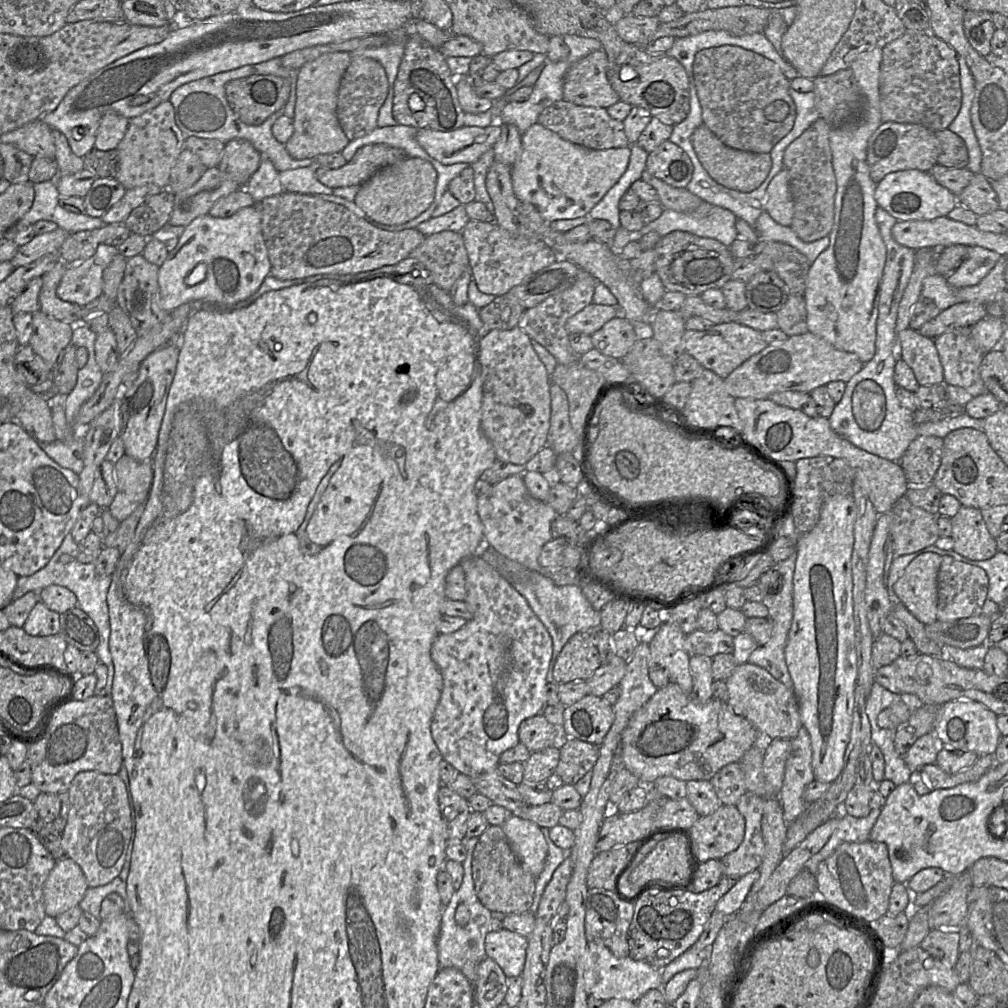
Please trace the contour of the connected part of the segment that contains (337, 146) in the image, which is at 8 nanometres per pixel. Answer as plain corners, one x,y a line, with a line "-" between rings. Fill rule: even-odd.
349,52
324,53
298,69
294,132
284,144
294,159
316,159
321,154
341,153
350,142
339,124
336,107
340,82
351,59

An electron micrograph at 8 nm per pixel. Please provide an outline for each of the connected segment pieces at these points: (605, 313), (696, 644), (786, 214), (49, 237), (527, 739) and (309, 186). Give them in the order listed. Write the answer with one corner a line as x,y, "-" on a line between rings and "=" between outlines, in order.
591,303
569,318
565,327
569,334
580,333
591,336
619,314
620,310
616,306
=
720,629
711,632
695,630
686,635
686,648
691,655
705,655
710,658
719,653
732,653
734,649
732,636
=
782,169
770,182
766,193
767,213
779,224
791,226
794,204
788,184
788,172
=
57,228
52,232
36,235
30,242
20,246
10,261
14,268
28,265
51,253
58,253
69,232
=
540,713
520,723
518,737
530,752
536,752
552,745
558,745
562,733
=
315,166
300,167
279,172
285,192
332,195
333,189
322,184
315,176

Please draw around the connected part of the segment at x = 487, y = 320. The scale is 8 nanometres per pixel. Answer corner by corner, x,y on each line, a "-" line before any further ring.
505,294
495,297
491,303
480,308
479,316
490,330
509,330
517,327
525,310
523,306

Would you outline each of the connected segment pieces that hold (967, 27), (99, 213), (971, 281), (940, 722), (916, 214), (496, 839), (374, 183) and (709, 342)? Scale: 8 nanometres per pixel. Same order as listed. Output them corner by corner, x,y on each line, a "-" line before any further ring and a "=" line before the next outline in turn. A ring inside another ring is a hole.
967,10
963,16
964,34
970,45
983,57
991,53
991,40
996,31
992,13
=
97,177
83,198
85,213
91,217
102,217
122,199
126,190
115,178
=
968,247
968,255
960,267
947,276
947,282
956,288
977,285
994,268
1002,256
983,247
=
957,699
938,707
933,731
944,746
972,751
978,756
994,754
1002,738
997,727
997,715
974,700
=
903,170
886,175
875,191
878,206
898,221
933,220
948,214
958,205
958,197
940,185
929,172
=
489,825
478,837
472,858
472,878
479,901
490,911
504,914
533,910
536,878
523,866
499,825
=
406,158
377,171
361,185
354,203
369,217
385,225
404,224
422,214
433,202
437,171
422,158
=
737,321
714,324
709,329
702,331
686,330
683,335
683,351
696,359
704,369
713,371
722,379
727,378
746,360
767,346
761,331

